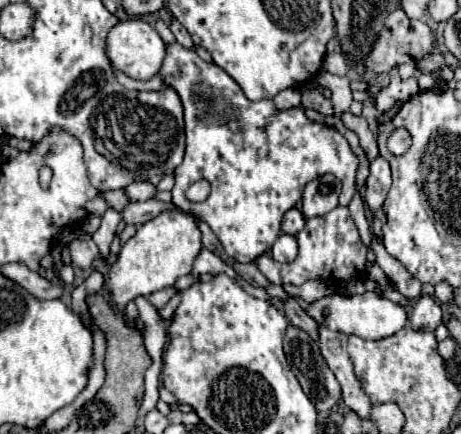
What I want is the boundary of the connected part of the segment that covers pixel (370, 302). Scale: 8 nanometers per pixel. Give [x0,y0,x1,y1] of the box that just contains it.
[307,291,409,341]

